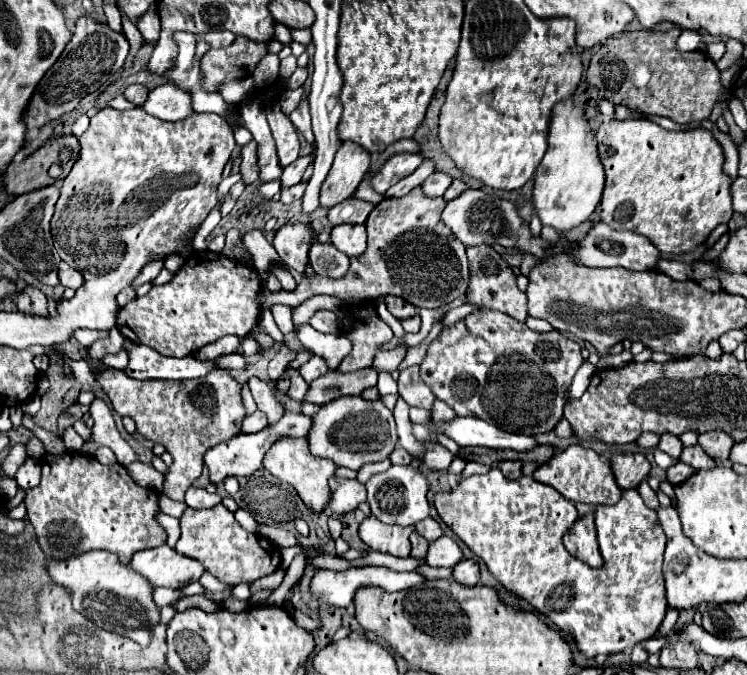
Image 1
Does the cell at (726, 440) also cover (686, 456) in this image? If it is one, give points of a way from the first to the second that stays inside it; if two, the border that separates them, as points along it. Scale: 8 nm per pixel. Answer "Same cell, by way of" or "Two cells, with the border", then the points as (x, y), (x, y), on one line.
Two cells, with the border (698, 445), (701, 448), (703, 448), (703, 450), (711, 458), (714, 458), (716, 461)

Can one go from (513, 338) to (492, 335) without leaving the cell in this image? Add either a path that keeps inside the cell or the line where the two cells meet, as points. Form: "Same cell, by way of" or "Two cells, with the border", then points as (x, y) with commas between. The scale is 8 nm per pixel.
Same cell, by way of (501, 341)

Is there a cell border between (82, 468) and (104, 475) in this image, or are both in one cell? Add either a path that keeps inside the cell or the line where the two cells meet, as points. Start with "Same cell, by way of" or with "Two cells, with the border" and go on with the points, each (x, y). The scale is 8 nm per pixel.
Same cell, by way of (92, 478)

